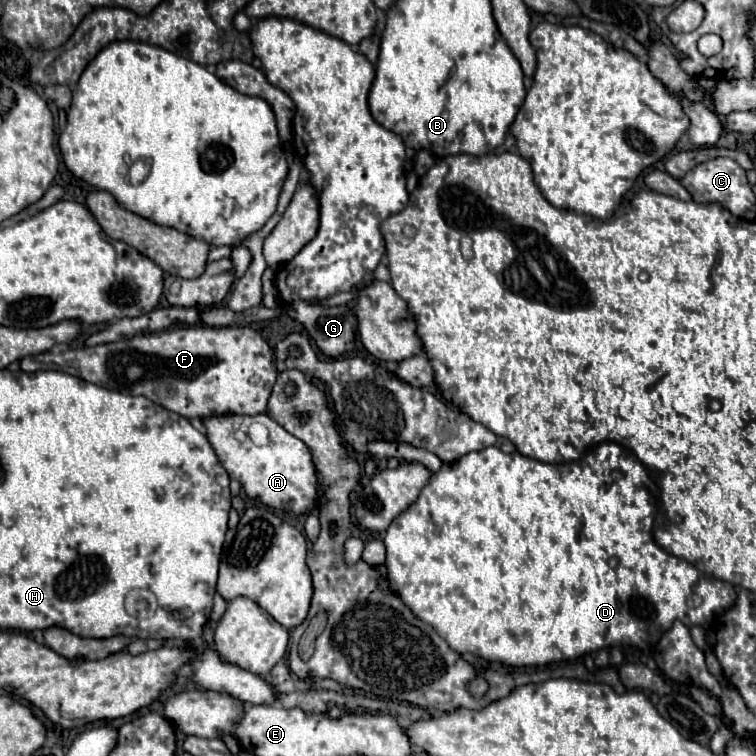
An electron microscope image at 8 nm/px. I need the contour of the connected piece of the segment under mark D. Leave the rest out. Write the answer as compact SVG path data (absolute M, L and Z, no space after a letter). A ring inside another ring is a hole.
M615 442L599 444L591 450L591 454L583 456L581 460L555 466L545 464L539 460L529 460L527 456L513 452L505 454L499 448L491 446L481 452L471 452L451 464L443 464L443 468L431 474L429 484L421 490L415 504L411 504L399 518L389 526L383 542L387 548L387 574L391 588L401 596L403 602L427 624L431 624L441 638L449 642L449 648L459 654L473 654L485 660L497 660L507 666L545 666L551 662L575 660L583 654L597 652L607 646L619 644L639 644L647 640L649 628L669 630L675 620L681 620L685 626L705 626L723 610L733 606L735 602L735 588L729 582L715 580L709 576L709 582L701 582L701 572L685 562L683 558L675 558L667 554L653 538L653 520L657 514L659 504L659 488L647 474L647 468L637 462L637 456L631 450Z

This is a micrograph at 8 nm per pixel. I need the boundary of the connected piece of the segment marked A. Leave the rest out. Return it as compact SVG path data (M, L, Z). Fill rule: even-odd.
M267 414L209 416L203 420L203 424L207 426L207 438L219 462L225 466L229 478L241 478L241 484L249 498L255 498L265 506L295 514L307 514L317 506L321 494L309 446L305 446L305 442L301 442L297 436L289 434L283 426L273 422ZM251 424L264 425L271 434L271 442L266 445L253 444L247 436L247 428Z

